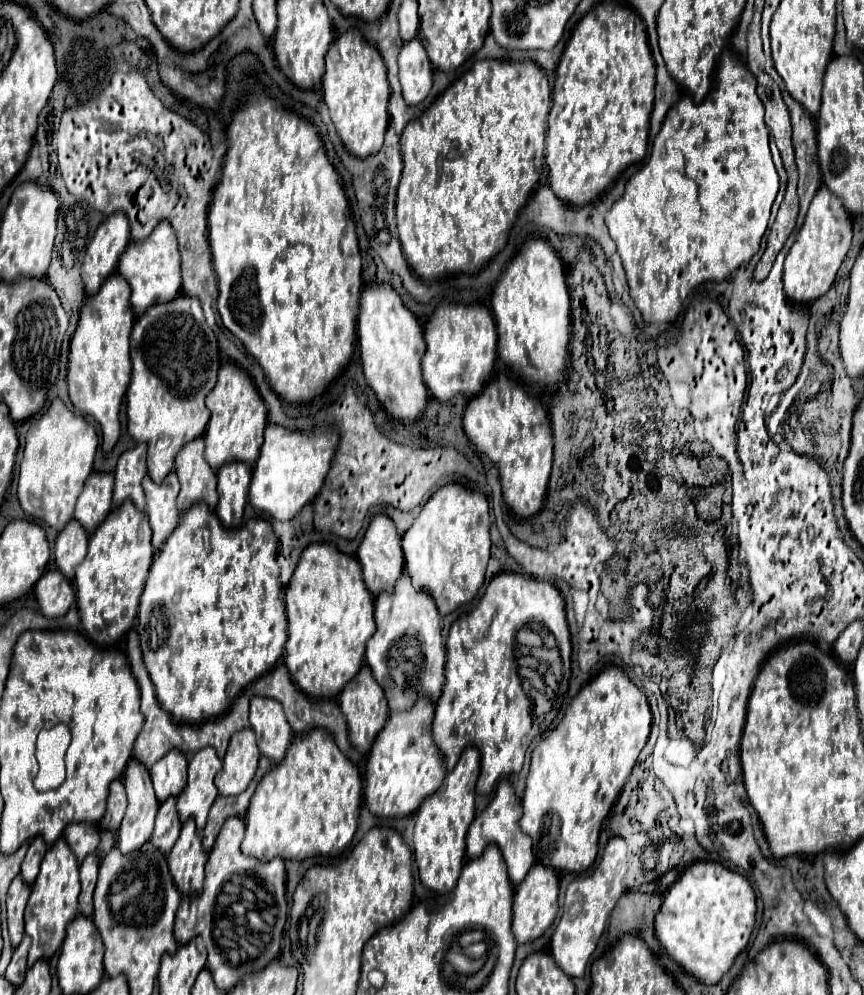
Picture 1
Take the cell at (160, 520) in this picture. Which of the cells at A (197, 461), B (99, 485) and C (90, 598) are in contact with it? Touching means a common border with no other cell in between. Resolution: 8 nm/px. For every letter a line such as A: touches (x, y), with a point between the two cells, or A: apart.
A: touches (178, 492)
B: apart
C: touches (151, 531)

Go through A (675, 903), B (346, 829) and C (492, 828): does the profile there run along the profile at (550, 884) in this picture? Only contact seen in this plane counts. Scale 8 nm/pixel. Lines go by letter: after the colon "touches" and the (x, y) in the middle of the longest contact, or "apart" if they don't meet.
A: apart
B: apart
C: touches (525, 876)

